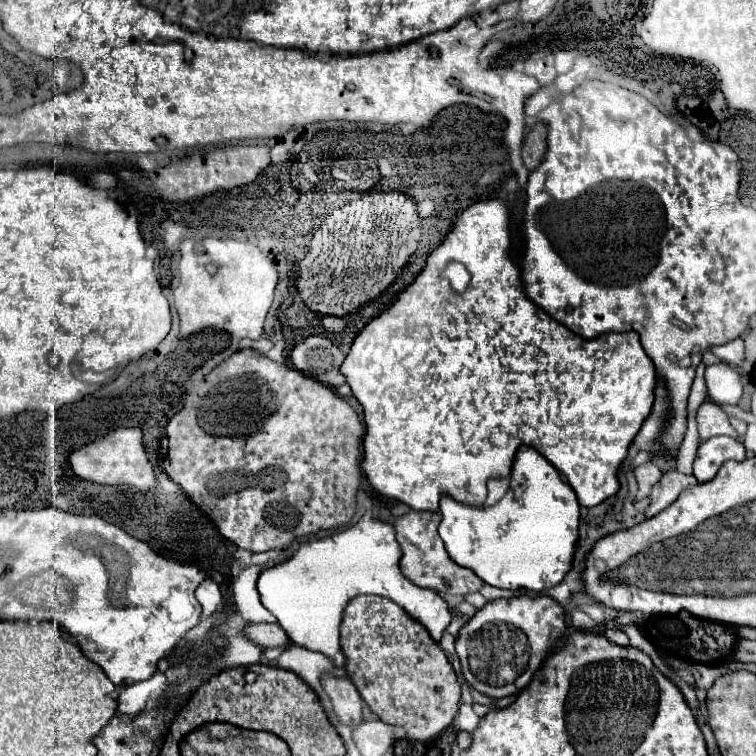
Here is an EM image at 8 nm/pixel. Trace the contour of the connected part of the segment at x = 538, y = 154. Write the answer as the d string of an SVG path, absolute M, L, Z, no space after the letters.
M537 122L533 130L527 132L523 142L523 162L529 170L535 170L547 152L547 126L543 122Z

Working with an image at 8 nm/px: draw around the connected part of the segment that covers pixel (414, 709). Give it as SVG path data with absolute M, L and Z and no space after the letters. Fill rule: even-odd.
M373 596L355 598L349 604L349 610L345 610L345 622L341 624L341 640L347 658L347 674L355 684L359 696L379 716L379 720L403 728L405 736L415 742L429 742L451 726L461 696L461 686L457 682L455 670L439 644L431 640L429 632L417 620L409 618L397 604ZM437 688L441 688L443 692L435 694Z

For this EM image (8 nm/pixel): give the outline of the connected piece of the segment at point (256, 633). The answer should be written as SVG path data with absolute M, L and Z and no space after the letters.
M251 624L245 628L245 634L253 638L253 642L265 646L265 648L277 648L277 646L291 646L291 638L285 636L283 628L277 624Z

